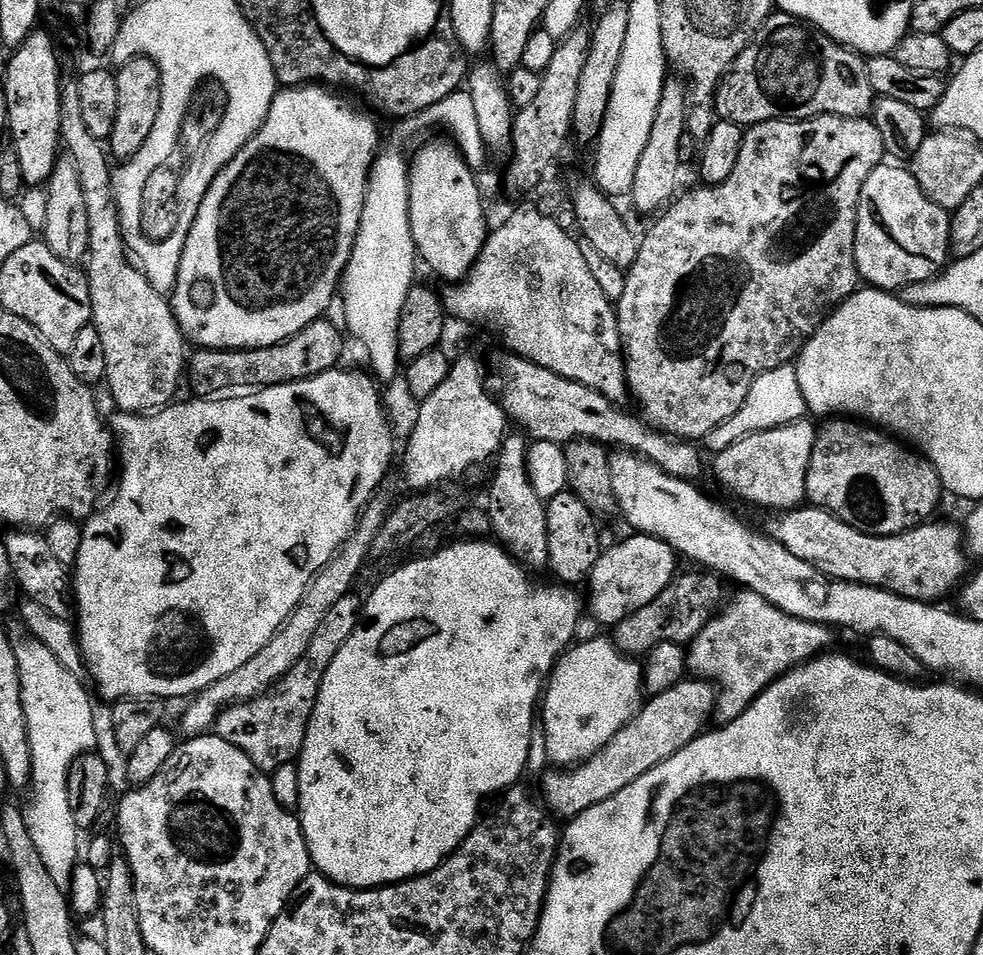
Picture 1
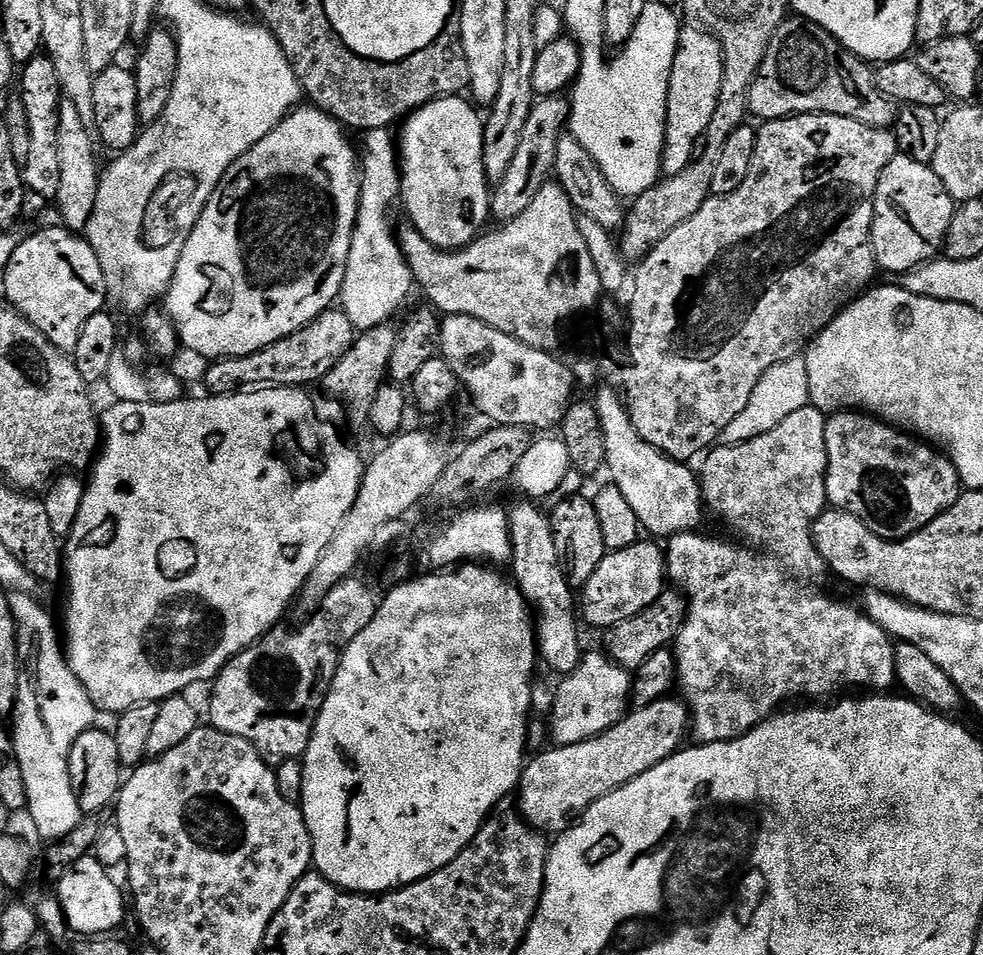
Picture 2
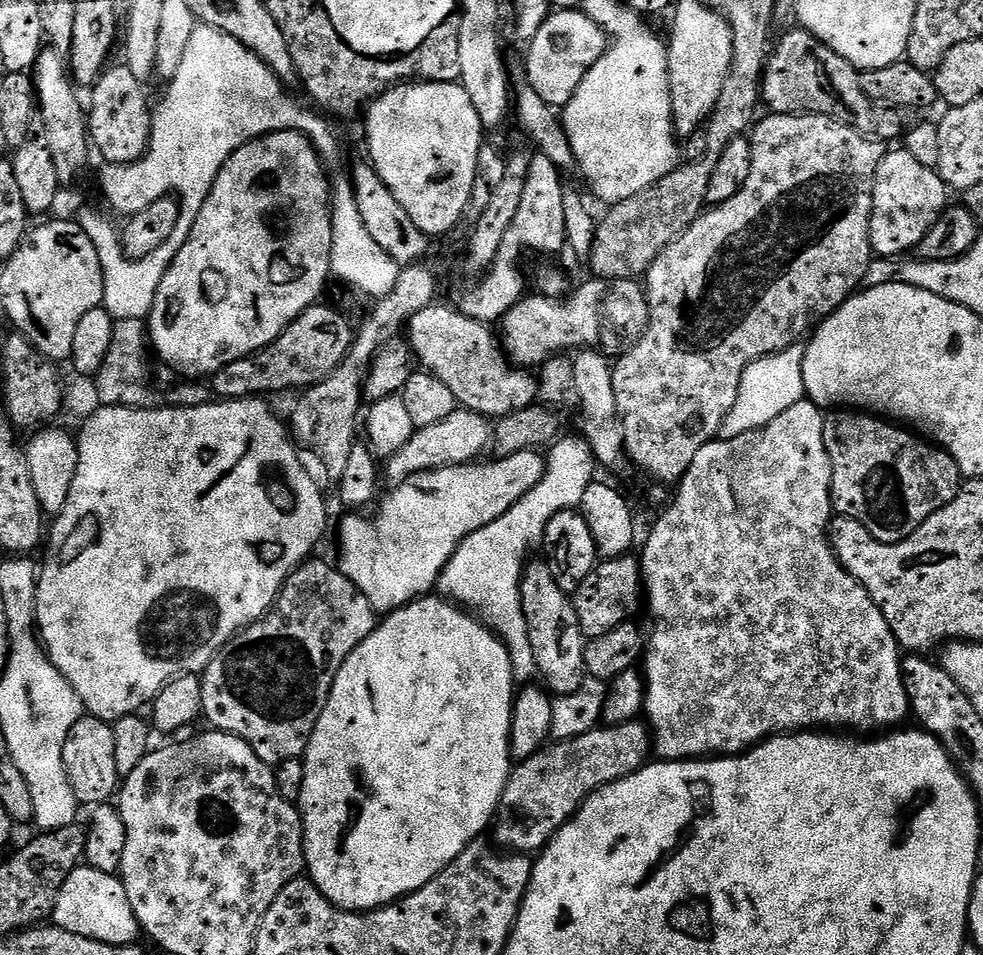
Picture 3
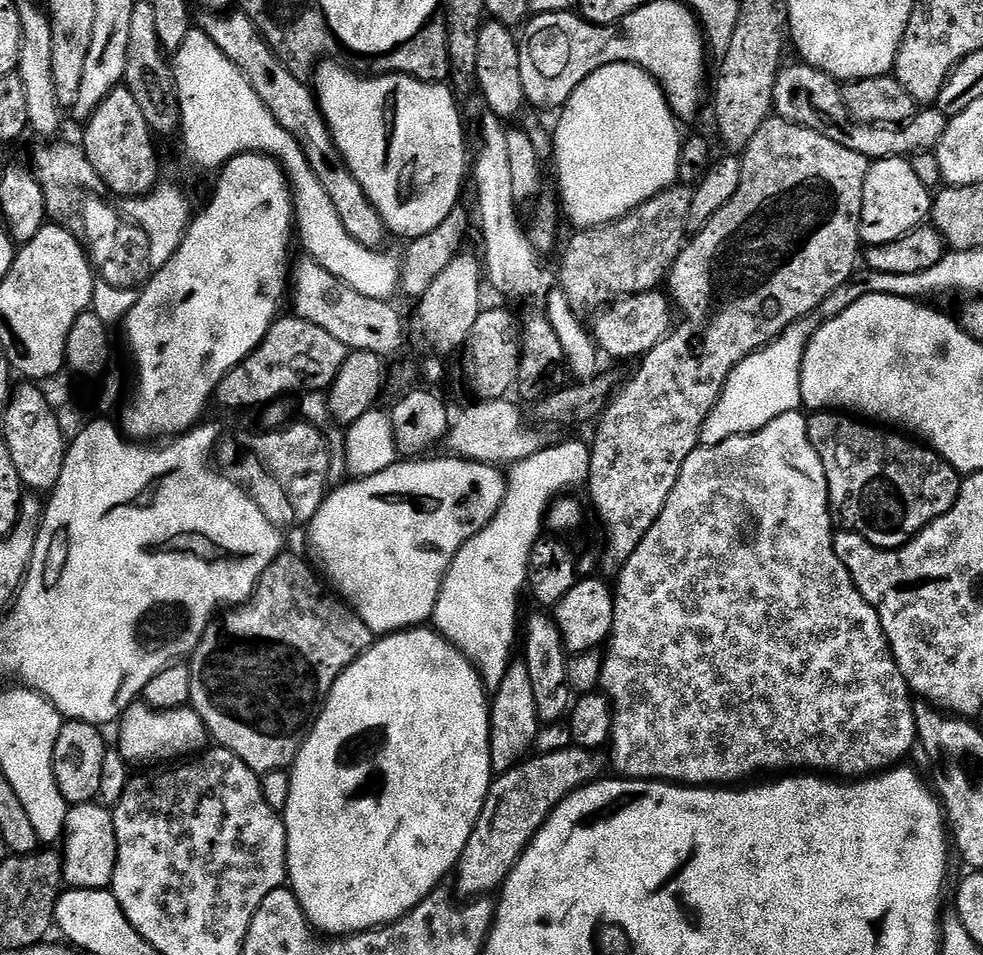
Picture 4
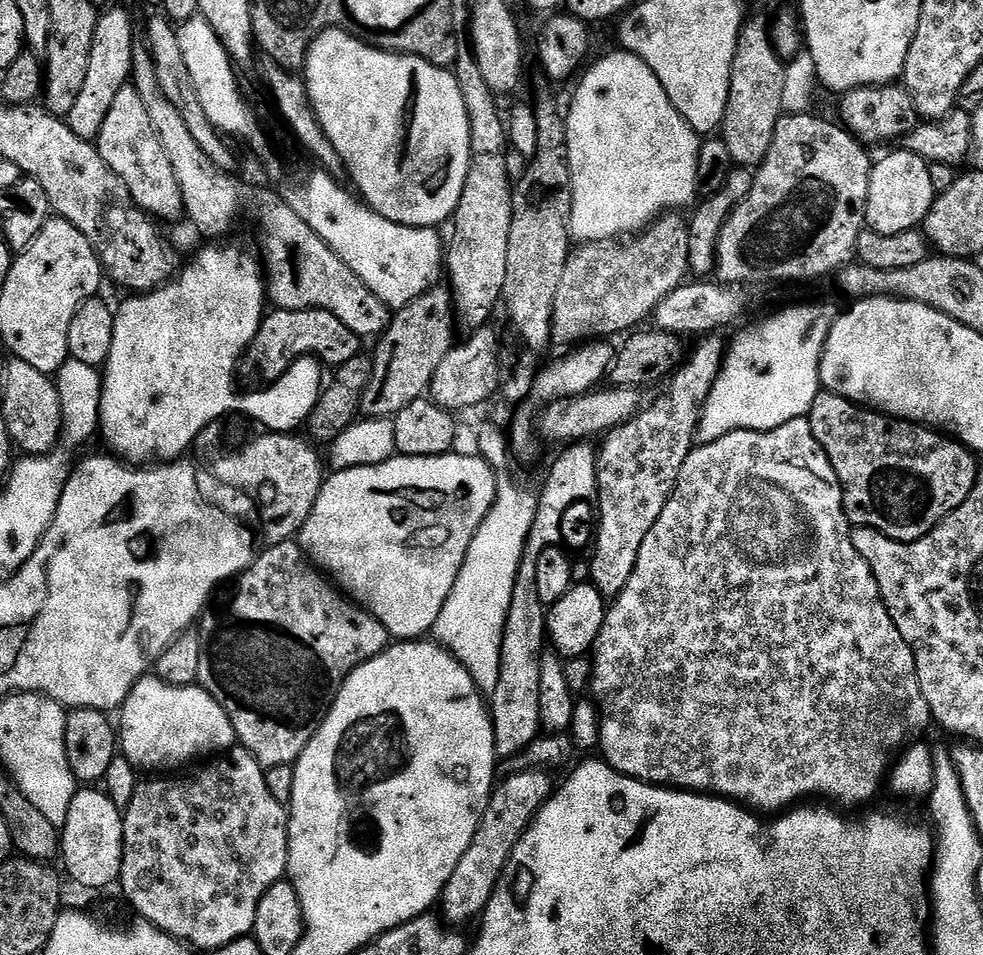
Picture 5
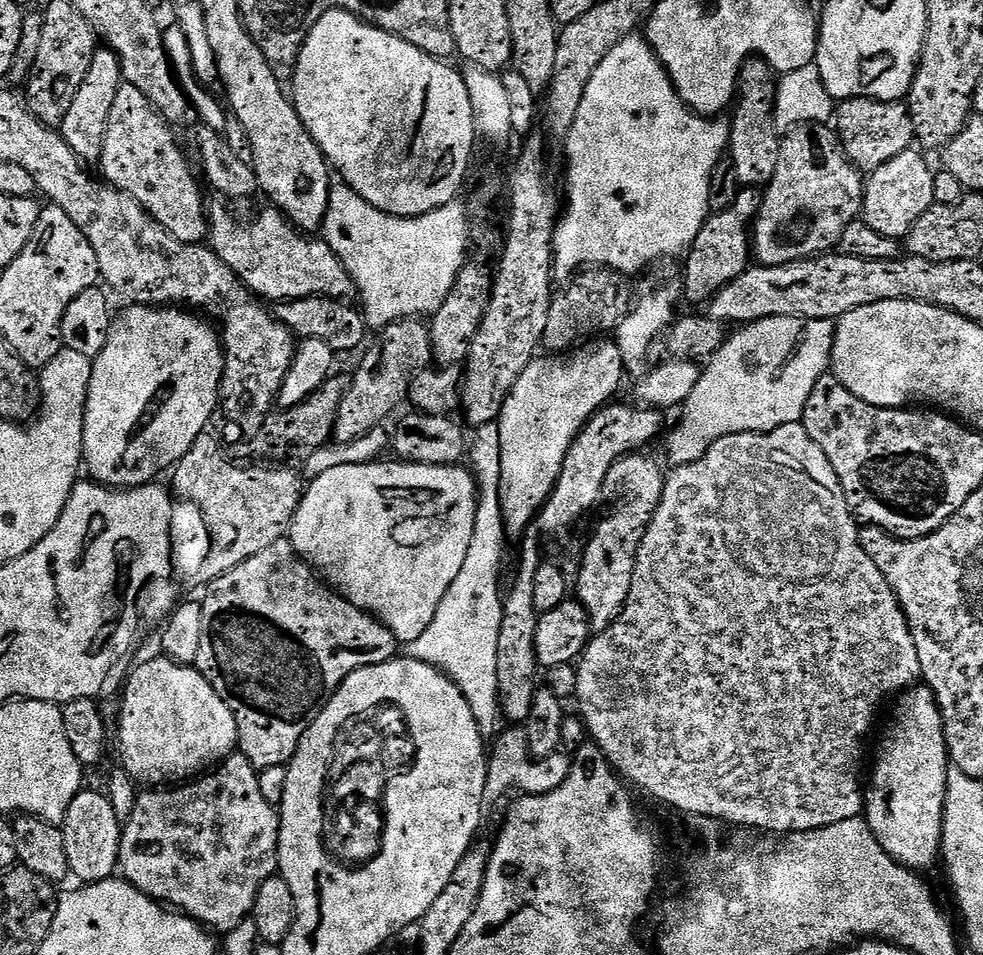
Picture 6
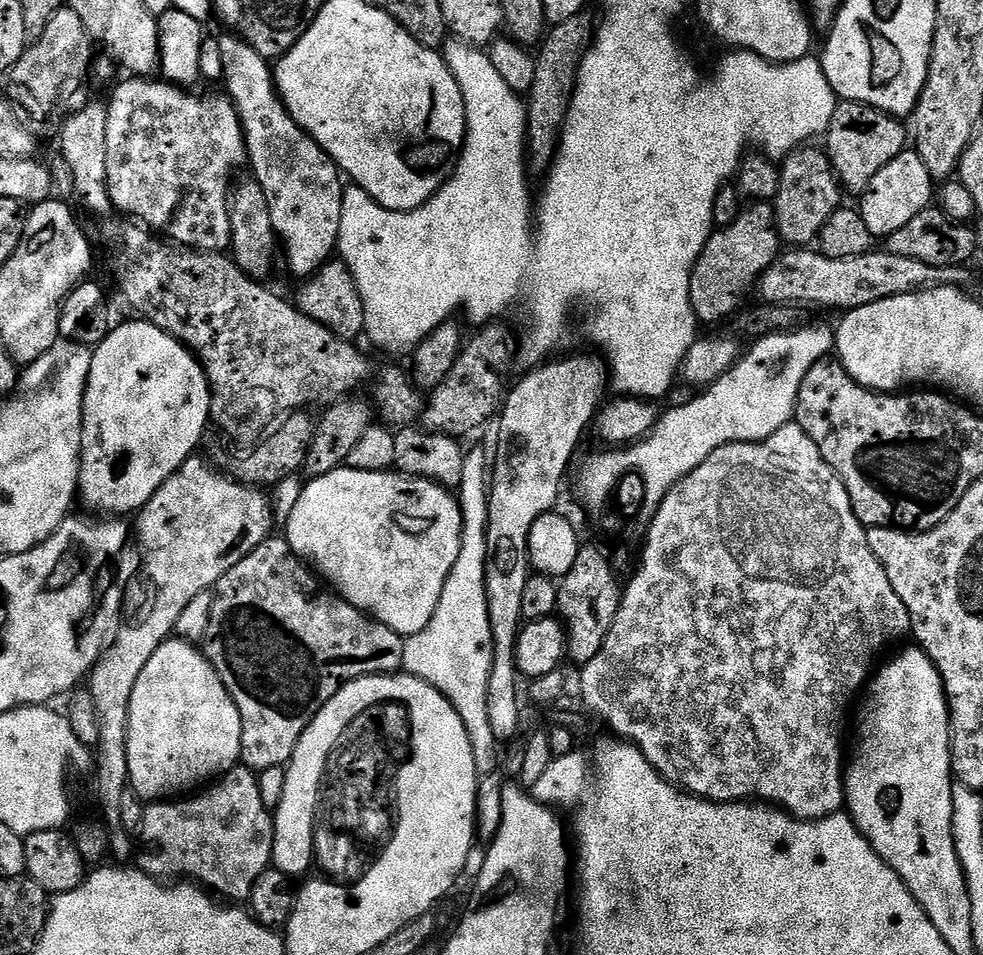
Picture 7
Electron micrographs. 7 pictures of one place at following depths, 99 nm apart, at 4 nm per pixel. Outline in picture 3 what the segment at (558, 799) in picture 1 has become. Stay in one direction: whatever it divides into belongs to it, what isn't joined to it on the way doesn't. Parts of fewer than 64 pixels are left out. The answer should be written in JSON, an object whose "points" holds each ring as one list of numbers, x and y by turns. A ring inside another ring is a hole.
{"points":[[633,722,597,726,573,740,549,743,530,758,519,761,511,771,496,810,495,843,513,844,516,847,513,849,520,854,539,853,547,848,557,830,575,816,588,797,649,763,653,748,649,725]]}

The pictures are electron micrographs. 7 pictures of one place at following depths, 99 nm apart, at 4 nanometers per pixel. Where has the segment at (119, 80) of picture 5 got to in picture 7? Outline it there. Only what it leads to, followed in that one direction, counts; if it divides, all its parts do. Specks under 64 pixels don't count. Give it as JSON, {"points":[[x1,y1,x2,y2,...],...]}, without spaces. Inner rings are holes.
{"points":[[107,103,77,107,59,127,60,152,64,155,63,167,72,174,72,188,80,200,96,216,113,215,114,209,108,179,106,178,106,118]]}

